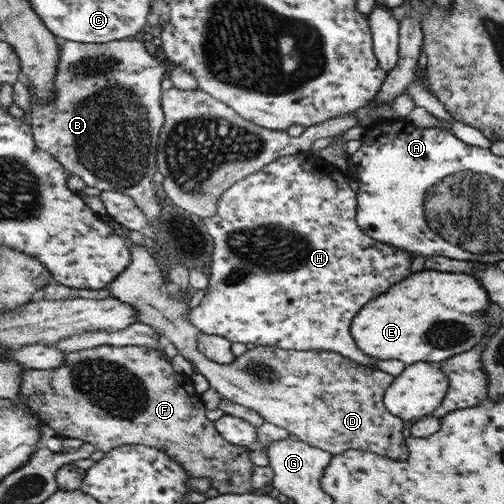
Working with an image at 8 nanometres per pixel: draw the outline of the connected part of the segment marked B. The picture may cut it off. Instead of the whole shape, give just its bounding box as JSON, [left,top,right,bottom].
[28,39,166,222]

